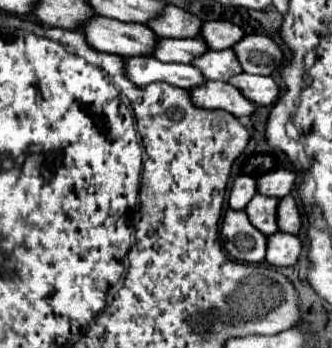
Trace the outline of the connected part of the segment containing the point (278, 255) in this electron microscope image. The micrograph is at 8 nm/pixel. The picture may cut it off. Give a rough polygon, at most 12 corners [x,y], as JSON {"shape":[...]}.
{"shape":[[276,232],[268,238],[266,262],[292,266],[302,254],[294,234]]}

